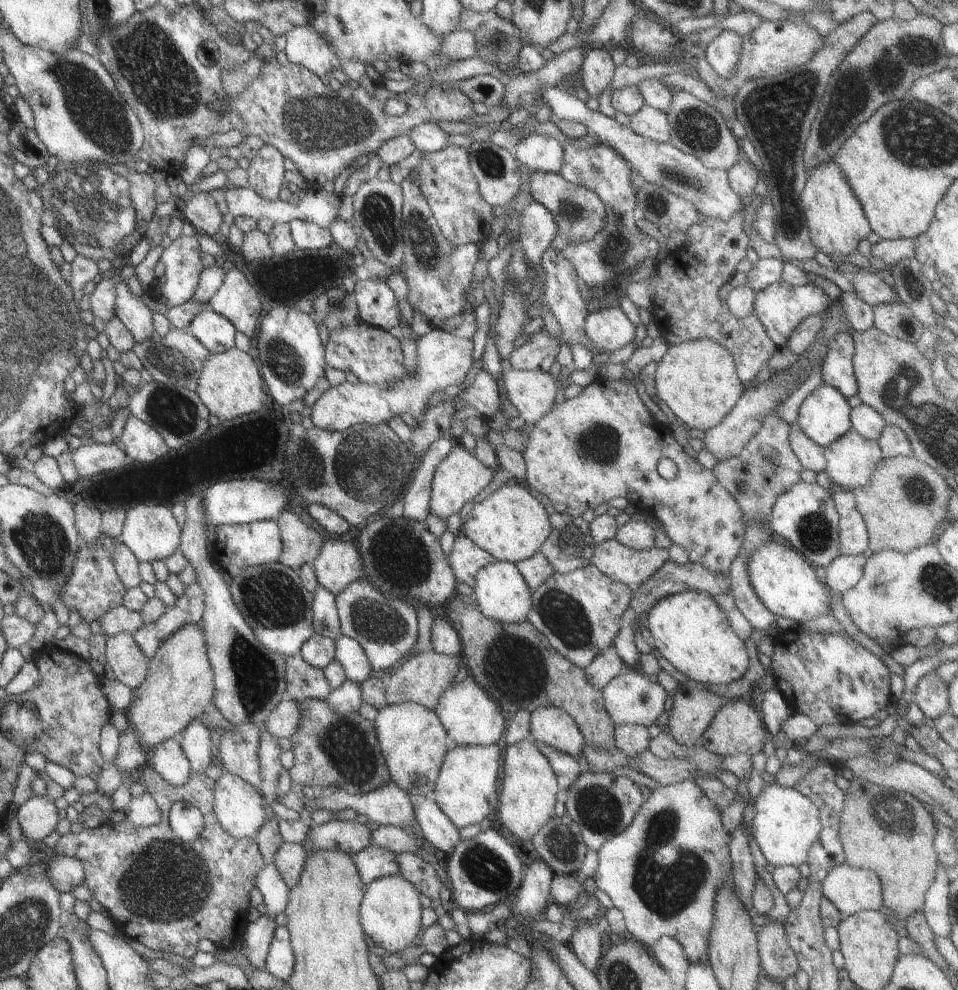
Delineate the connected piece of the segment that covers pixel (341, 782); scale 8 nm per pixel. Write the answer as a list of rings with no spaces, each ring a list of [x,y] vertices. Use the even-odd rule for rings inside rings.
[[[303,699],[297,701],[296,705],[300,709],[299,722],[295,732],[288,738],[294,758],[293,765],[288,769],[290,788],[282,798],[276,796],[278,804],[299,811],[307,797],[306,792],[313,787],[327,786],[350,795],[360,795],[368,793],[390,780],[372,721],[362,718],[357,711],[340,715],[332,711],[323,699]]]

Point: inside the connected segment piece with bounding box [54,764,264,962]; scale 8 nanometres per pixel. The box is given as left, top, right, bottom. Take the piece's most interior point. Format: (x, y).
(165, 894)

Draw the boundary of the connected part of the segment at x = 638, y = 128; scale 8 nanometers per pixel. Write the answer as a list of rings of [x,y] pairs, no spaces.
[[[644,104],[628,117],[628,127],[636,135],[660,143],[668,140],[668,120],[664,112]]]

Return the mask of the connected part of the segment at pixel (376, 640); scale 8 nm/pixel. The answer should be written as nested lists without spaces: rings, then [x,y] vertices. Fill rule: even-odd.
[[[361,576],[338,592],[334,601],[341,634],[359,643],[373,671],[391,667],[414,646],[417,640],[417,605],[383,596]]]

